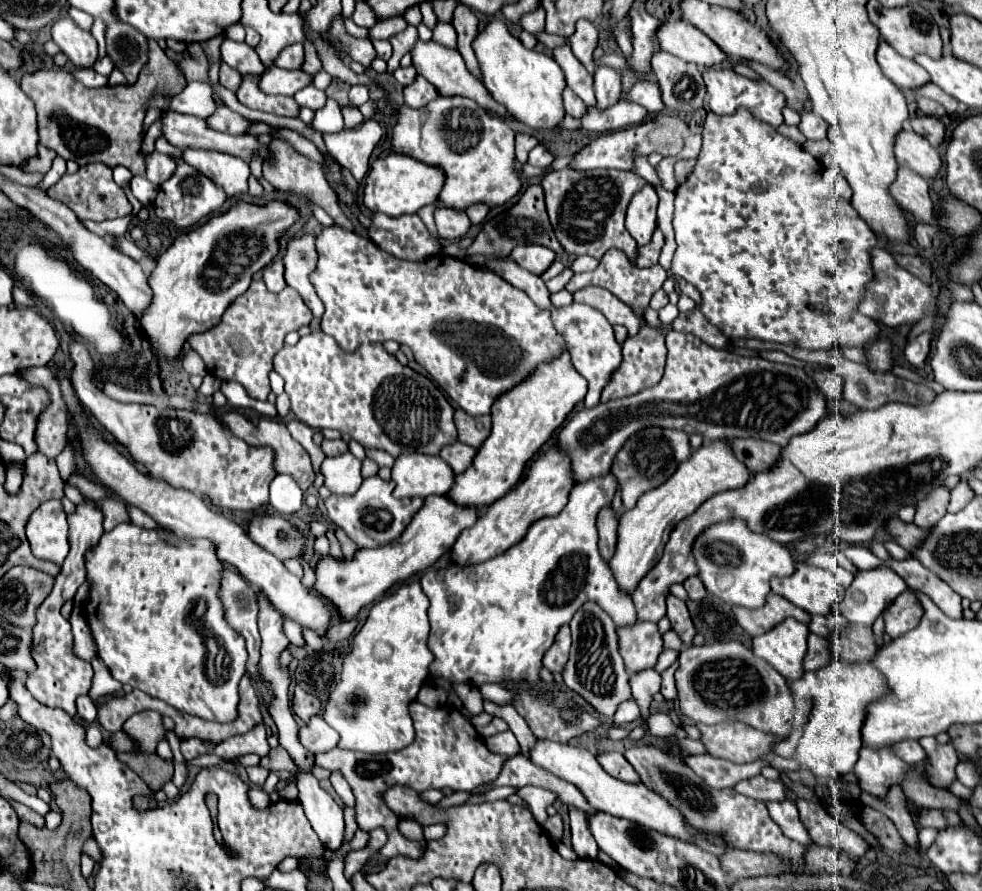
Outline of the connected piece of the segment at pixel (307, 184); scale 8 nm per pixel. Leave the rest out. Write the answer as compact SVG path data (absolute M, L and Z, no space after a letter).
M273 139L269 143L269 153L271 157L265 159L263 163L263 177L275 187L275 189L283 189L283 191L291 191L291 193L297 193L297 195L305 195L309 197L315 205L323 207L333 219L335 219L335 225L341 225L343 229L347 231L353 231L355 225L347 219L347 215L343 213L343 209L339 207L337 203L337 195L335 191L329 187L325 175L323 175L323 169L319 163L303 157L299 151L295 151L287 141L283 139Z

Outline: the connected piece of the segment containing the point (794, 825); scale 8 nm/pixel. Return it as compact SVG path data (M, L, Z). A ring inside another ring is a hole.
M789 799L769 801L767 809L769 809L771 819L781 827L785 837L789 837L797 843L803 843L803 845L811 845L811 839L803 827L803 823L799 821L799 811L795 807L795 801L789 801Z

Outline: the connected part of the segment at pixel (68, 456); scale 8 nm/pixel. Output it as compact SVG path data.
M69 443L65 449L63 449L63 453L57 457L57 465L59 465L59 473L61 473L61 477L67 481L71 475L75 475L77 473L77 463L75 463L75 449L73 449L73 445Z

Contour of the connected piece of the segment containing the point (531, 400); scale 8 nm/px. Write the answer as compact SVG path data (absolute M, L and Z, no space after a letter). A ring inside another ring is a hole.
M565 349L559 357L543 363L525 381L505 391L491 409L491 435L477 449L471 467L455 477L455 485L447 493L457 505L485 507L501 499L521 477L525 463L541 449L551 433L565 421L571 409L583 401L587 393L587 381L579 375L571 363L571 355Z

